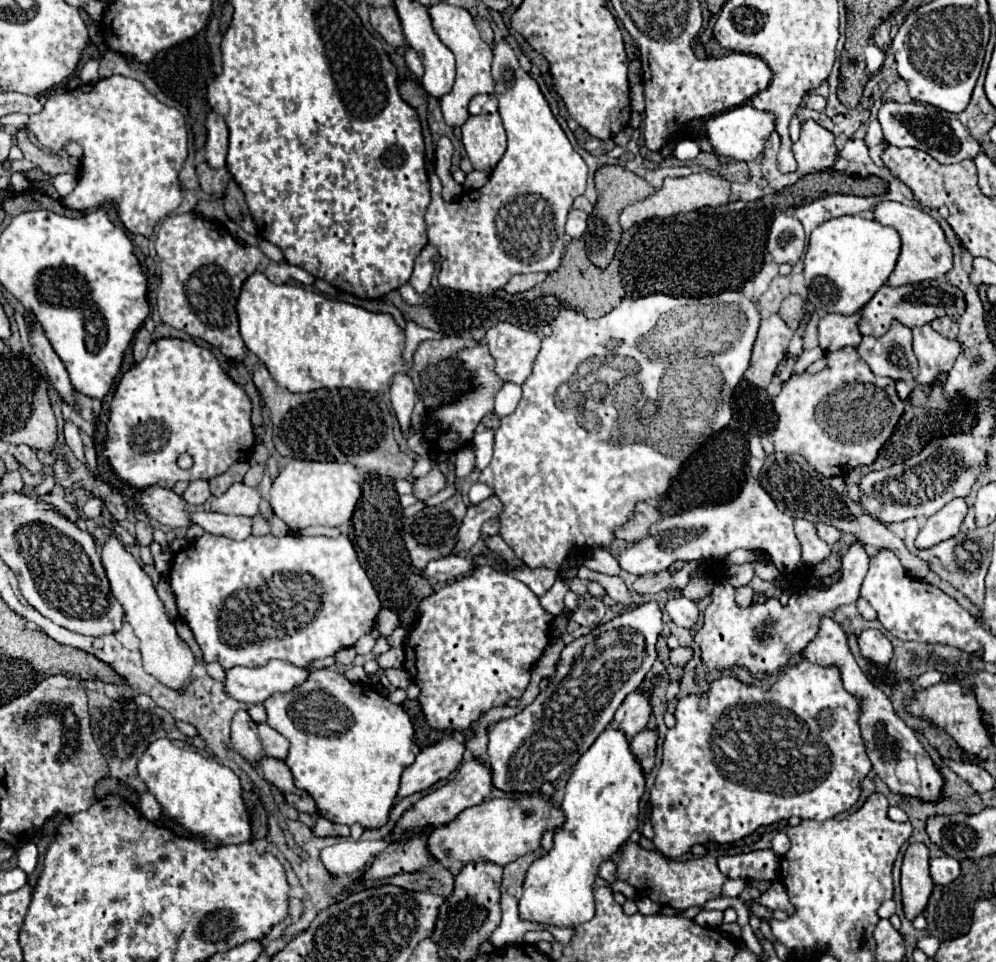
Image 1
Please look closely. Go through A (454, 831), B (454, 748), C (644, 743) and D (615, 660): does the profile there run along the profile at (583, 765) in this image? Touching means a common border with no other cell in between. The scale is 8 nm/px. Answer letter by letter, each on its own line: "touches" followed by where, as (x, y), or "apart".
A: touches (561, 815)
B: apart
C: touches (636, 758)
D: touches (588, 747)

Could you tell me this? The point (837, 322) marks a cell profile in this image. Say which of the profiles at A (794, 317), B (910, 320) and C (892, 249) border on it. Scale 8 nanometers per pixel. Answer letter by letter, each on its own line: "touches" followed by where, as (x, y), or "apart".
A: apart
B: touches (857, 324)
C: touches (840, 313)

